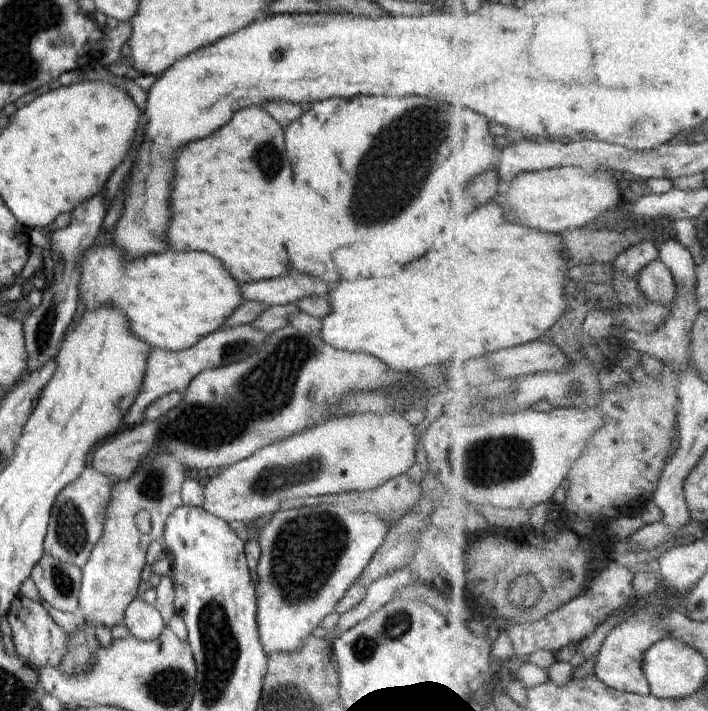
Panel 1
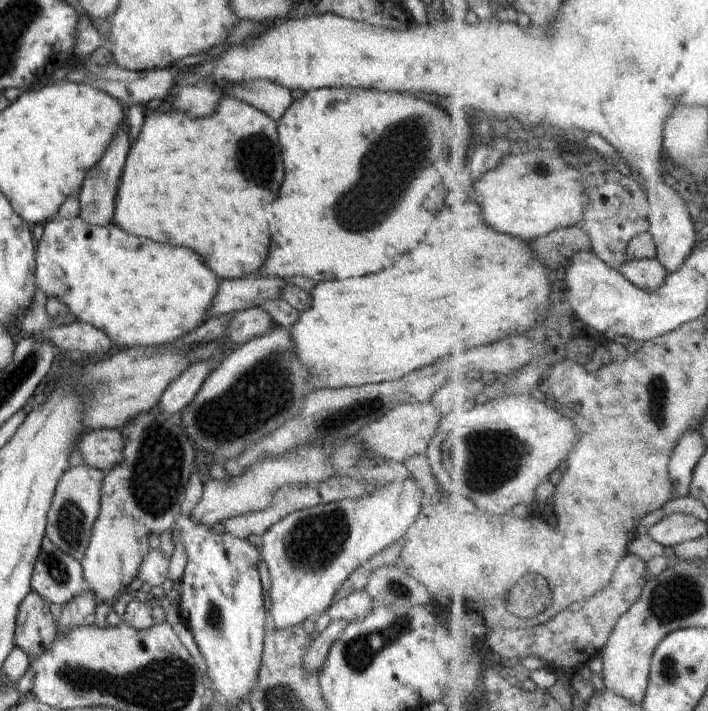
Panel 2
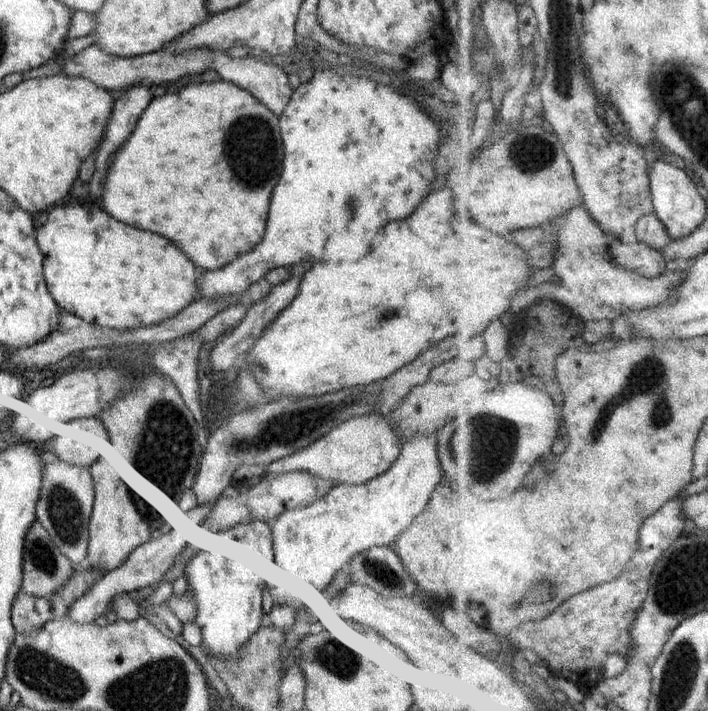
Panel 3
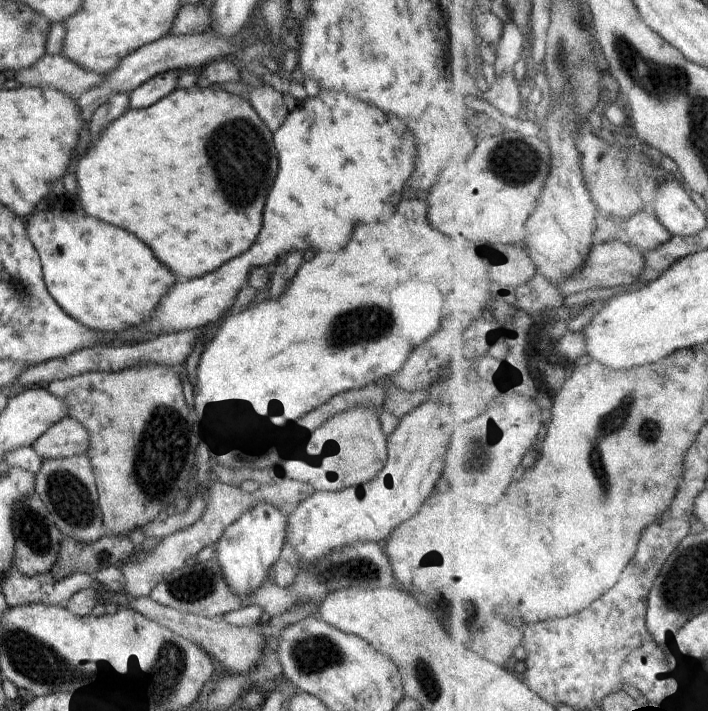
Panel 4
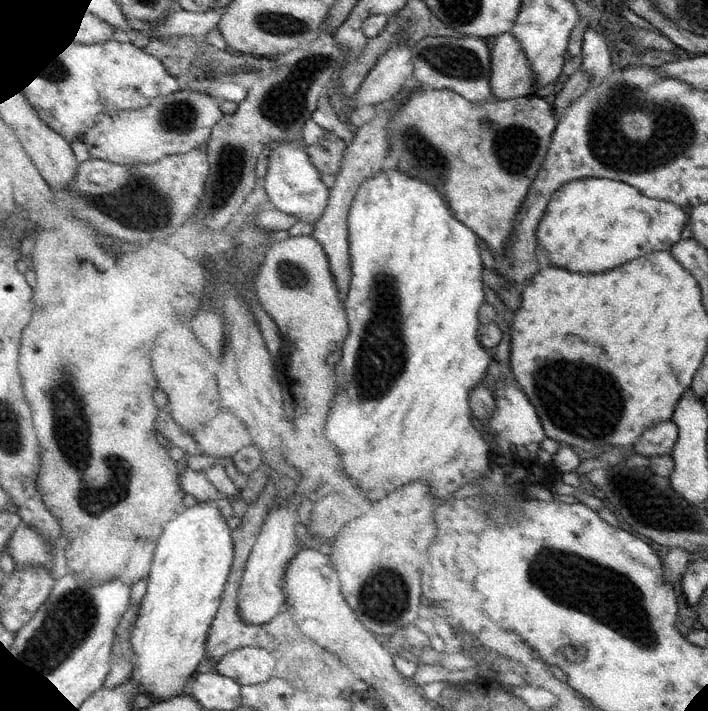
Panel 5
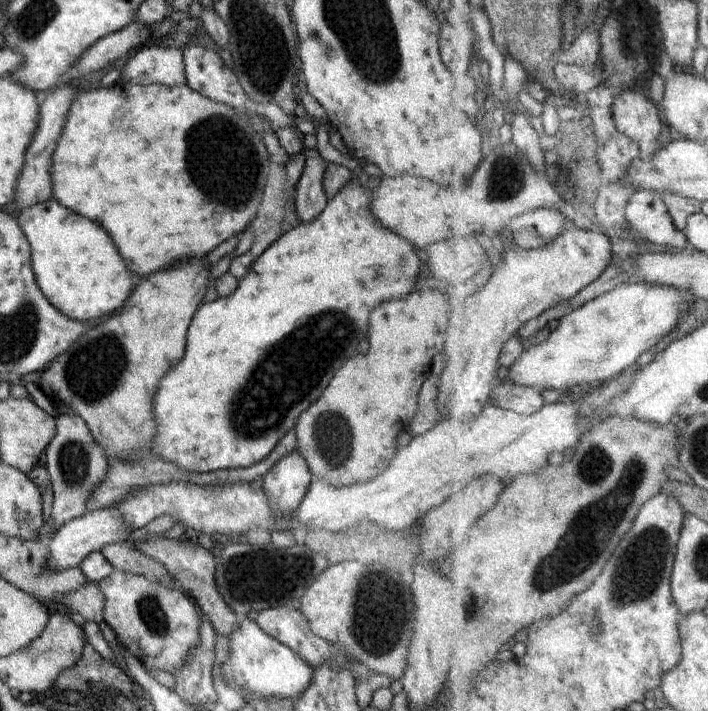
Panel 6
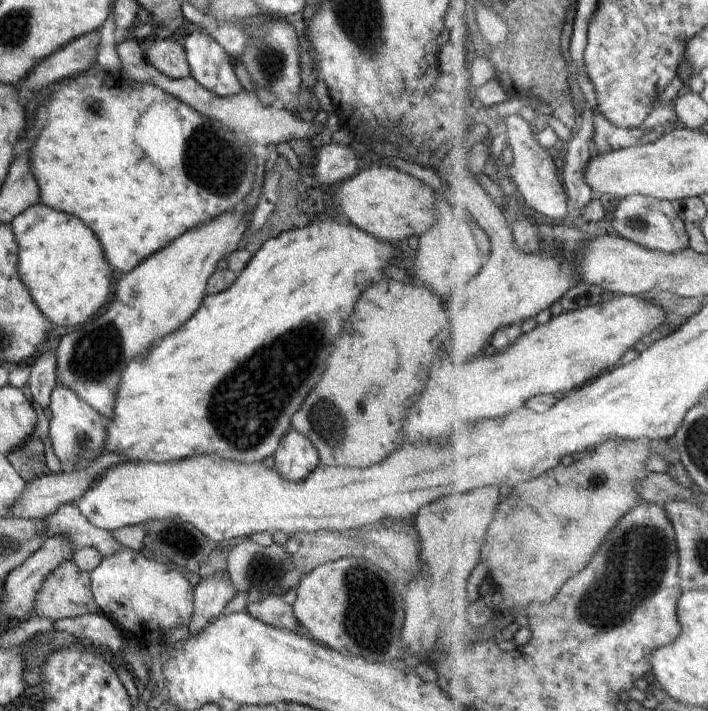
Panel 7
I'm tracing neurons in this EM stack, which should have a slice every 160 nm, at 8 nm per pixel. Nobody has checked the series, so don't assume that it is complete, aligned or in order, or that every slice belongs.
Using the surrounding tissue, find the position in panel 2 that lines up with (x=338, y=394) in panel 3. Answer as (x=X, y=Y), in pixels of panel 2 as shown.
(x=333, y=402)

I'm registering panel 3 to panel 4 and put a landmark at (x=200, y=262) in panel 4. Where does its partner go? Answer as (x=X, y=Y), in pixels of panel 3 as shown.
(x=203, y=257)

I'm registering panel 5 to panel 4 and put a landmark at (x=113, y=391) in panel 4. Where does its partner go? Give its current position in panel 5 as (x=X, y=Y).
(x=494, y=156)

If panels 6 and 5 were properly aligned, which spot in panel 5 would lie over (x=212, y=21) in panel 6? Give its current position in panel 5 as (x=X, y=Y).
(x=695, y=482)

